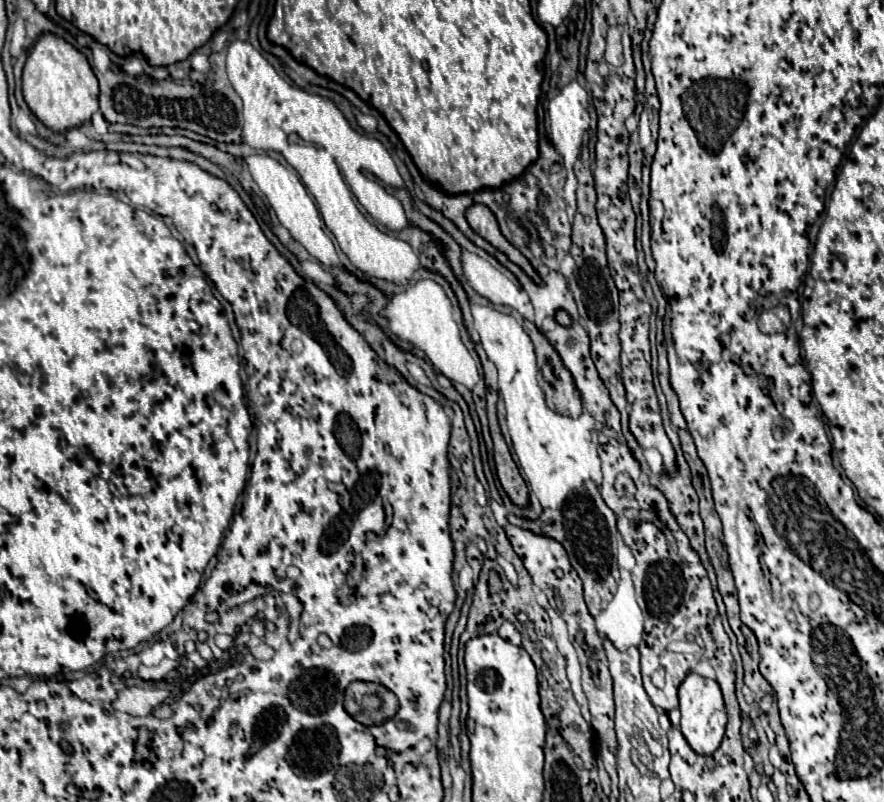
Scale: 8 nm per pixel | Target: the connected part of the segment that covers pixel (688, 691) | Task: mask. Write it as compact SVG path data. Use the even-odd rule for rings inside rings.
M688 673L678 689L678 699L682 711L680 731L686 737L688 745L700 755L714 753L720 747L720 741L724 737L724 727L726 727L726 709L724 709L720 685L714 679L706 679L698 673Z

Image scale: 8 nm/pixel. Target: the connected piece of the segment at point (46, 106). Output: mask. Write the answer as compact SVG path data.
M42 33L30 47L22 71L22 91L32 113L52 131L78 127L98 111L98 79L86 55L54 33Z

